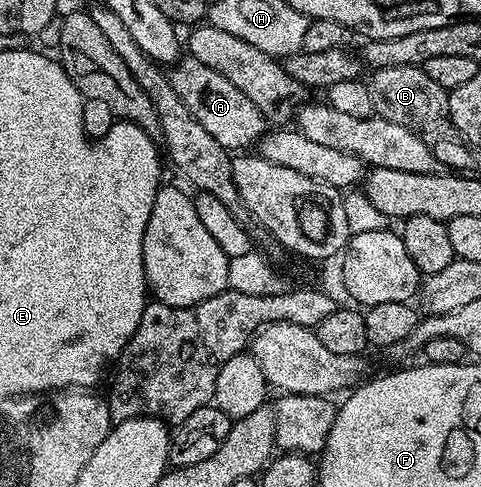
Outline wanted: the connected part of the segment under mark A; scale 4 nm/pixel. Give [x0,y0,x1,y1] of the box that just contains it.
[167,56,266,151]

